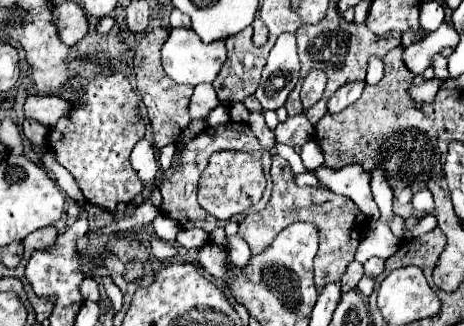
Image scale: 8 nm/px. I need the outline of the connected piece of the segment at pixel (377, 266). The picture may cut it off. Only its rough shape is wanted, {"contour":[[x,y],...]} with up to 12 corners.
{"contour":[[372,257],[364,263],[364,275],[376,279],[384,271],[384,259]]}

